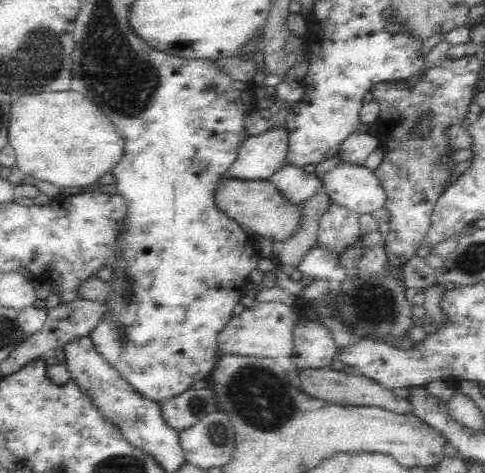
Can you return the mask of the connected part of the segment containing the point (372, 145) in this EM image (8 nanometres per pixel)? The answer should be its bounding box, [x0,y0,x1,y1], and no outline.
[337,132,382,167]

